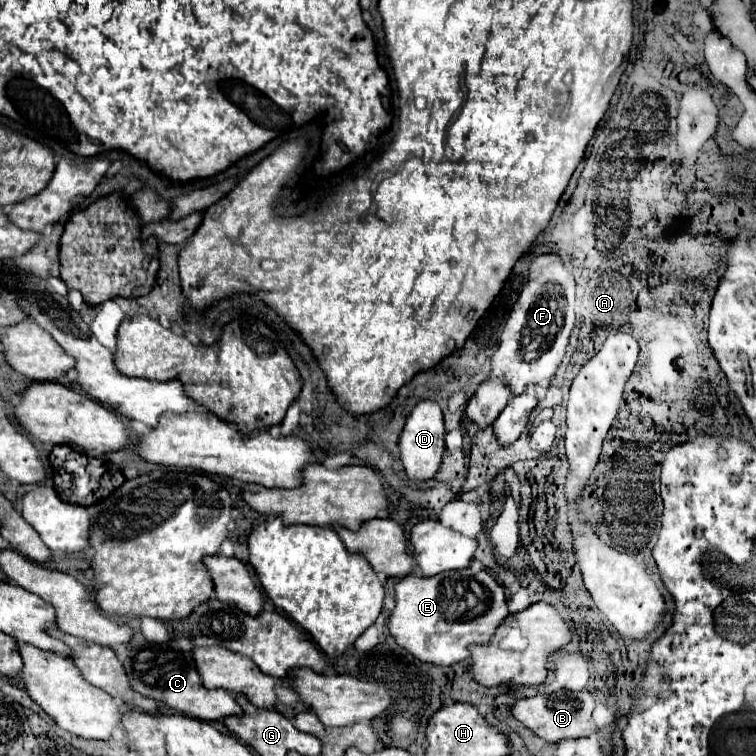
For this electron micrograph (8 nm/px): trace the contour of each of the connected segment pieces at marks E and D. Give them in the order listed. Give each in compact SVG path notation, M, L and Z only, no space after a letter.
M459 569L435 577L407 575L395 585L395 609L389 633L413 657L433 665L455 665L469 659L469 647L489 643L501 621L509 615L505 589L487 573Z
M423 399L413 407L411 415L407 417L401 439L399 439L399 453L401 453L403 469L405 469L409 479L415 479L415 481L431 479L437 473L441 459L443 459L443 453L445 453L443 411L441 411L441 405L437 401Z

